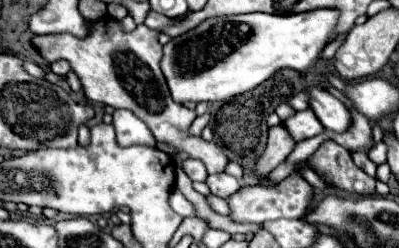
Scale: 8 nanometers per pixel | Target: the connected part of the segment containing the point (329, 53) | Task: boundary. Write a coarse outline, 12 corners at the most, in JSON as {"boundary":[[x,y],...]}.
{"boundary":[[347,35],[338,36],[328,43],[320,58],[331,60]]}

